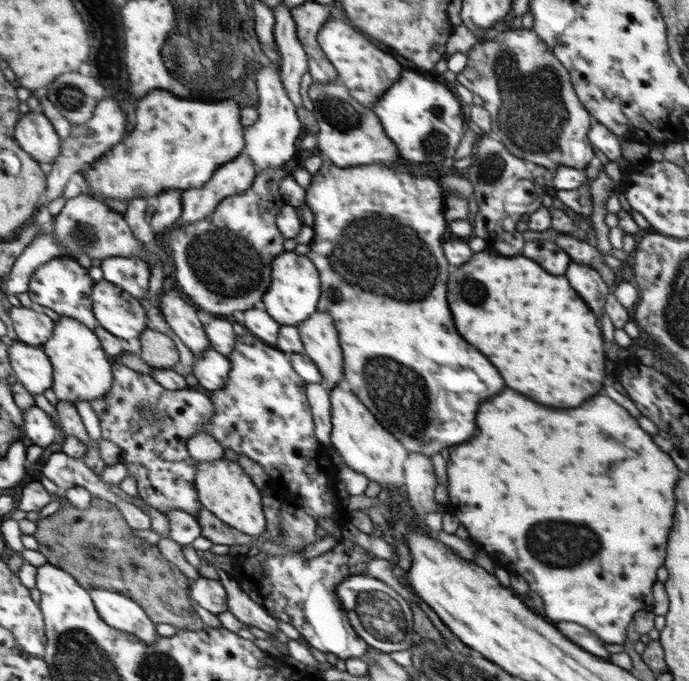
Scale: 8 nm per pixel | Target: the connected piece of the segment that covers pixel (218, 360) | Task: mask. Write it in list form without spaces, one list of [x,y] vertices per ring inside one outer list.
[[[211,346],[205,351],[205,355],[195,358],[192,370],[205,389],[209,391],[221,389],[229,379],[231,360]]]

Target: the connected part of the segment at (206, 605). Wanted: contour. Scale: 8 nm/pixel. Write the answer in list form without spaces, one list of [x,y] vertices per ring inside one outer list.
[[[197,579],[193,585],[193,601],[216,616],[229,611],[227,592],[219,580]]]

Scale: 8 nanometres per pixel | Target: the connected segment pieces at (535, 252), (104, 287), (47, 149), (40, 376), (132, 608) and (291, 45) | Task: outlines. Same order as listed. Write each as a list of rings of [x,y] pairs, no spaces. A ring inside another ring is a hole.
[[[529,240],[524,246],[523,256],[529,256],[529,260],[537,260],[545,272],[553,272],[553,276],[563,276],[567,264],[571,262],[568,253],[551,240]]]
[[[103,278],[93,287],[94,313],[102,326],[124,341],[141,338],[150,328],[149,316],[136,296]]]
[[[43,112],[22,116],[16,125],[16,140],[40,163],[55,164],[63,150],[61,136]]]
[[[17,340],[10,343],[9,352],[16,378],[30,394],[43,394],[52,388],[54,366],[43,347]]]
[[[91,590],[90,596],[109,625],[135,634],[149,645],[161,637],[155,630],[155,622],[137,601],[109,590]]]
[[[284,1],[274,9],[276,14],[275,38],[278,45],[277,50],[282,57],[281,77],[284,88],[293,100],[295,108],[302,107],[301,94],[299,94],[299,83],[301,76],[308,70],[306,57],[299,40],[295,34],[293,12],[287,8]]]

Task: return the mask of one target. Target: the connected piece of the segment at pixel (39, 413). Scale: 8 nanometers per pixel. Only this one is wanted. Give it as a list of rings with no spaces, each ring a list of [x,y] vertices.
[[[36,405],[31,406],[24,411],[24,421],[26,435],[37,446],[44,449],[57,440],[59,435],[57,425],[45,410]]]

